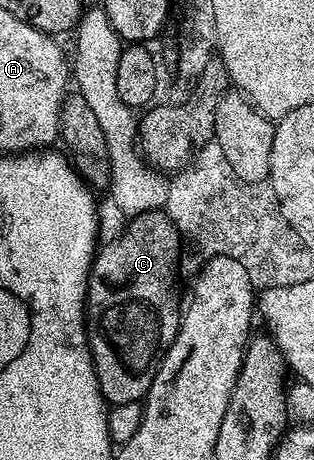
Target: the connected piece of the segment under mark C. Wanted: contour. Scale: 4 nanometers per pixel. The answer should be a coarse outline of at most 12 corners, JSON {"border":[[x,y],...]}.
{"border":[[161,209],[94,255],[89,352],[109,405],[144,400],[181,326]]}

